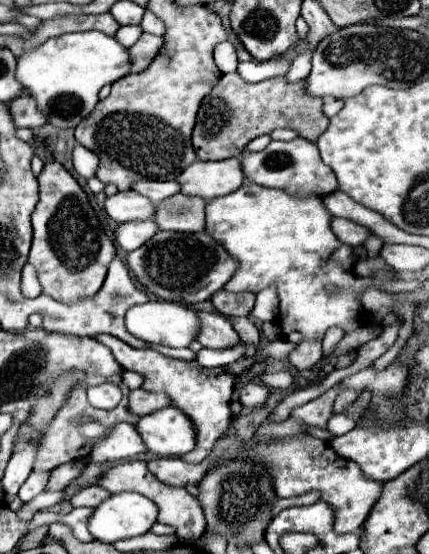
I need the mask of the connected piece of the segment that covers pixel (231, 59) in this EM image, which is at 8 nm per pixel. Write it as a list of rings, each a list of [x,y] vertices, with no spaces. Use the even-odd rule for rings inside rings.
[[[221,42],[217,48],[215,48],[215,64],[217,68],[225,74],[225,72],[235,72],[237,68],[237,52],[233,48],[231,42]]]

